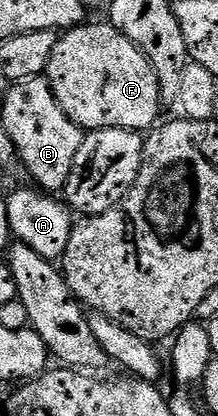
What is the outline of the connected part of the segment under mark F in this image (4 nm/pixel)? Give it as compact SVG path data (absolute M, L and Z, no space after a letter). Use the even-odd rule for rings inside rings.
M90 25L65 31L52 48L44 77L50 82L60 108L86 132L149 131L159 121L158 109L164 106L152 64L115 26Z

